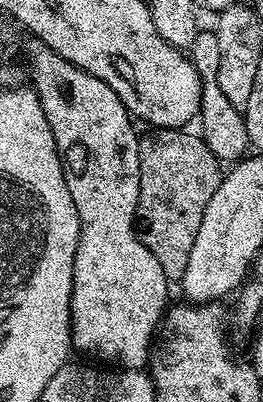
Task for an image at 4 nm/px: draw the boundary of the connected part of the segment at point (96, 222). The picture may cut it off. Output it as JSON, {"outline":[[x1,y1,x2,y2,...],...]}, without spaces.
{"outline":[[29,37,28,43,24,46,24,58,28,61,26,74,32,77,31,89,35,90,38,100,42,104,42,112,46,116,46,124,50,124,50,132,54,136,53,147,60,153,60,163,64,166,64,179,66,188,70,192,70,200,74,200,74,208,78,212,78,237,76,240,76,255,72,264,72,345,77,351,89,354,89,359,100,364,111,364,121,370,144,370,148,365,148,352,152,349,152,339,160,325,164,311,170,305,168,299,168,286,170,280,162,272,162,264,154,260,154,256,144,246,144,241,140,239,136,221,136,205,138,204,138,192,140,191,140,138,136,130,131,126,128,109,118,100,114,88,98,76,78,68,70,60,58,56,46,43,37,38]]}

